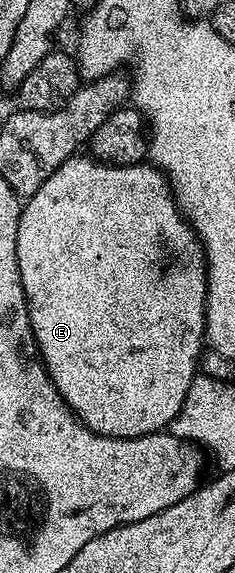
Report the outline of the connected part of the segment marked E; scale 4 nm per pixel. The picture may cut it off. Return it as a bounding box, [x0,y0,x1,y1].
[18,159,206,435]

